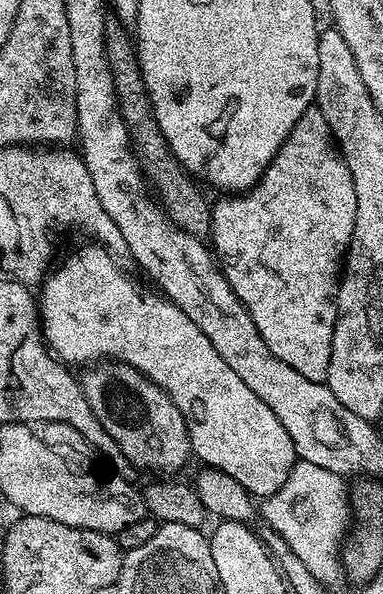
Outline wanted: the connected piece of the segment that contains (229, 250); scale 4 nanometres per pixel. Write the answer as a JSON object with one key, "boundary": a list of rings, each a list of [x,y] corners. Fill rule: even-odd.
{"boundary":[[[311,106],[299,121],[295,121],[295,129],[287,137],[287,141],[279,149],[279,153],[271,161],[271,165],[261,174],[261,179],[244,193],[233,193],[228,197],[221,197],[218,203],[214,202],[211,207],[211,251],[215,256],[220,268],[225,273],[225,280],[231,285],[235,297],[247,309],[251,321],[255,321],[255,329],[259,329],[259,337],[286,365],[291,365],[295,373],[303,373],[307,381],[316,383],[325,382],[327,369],[331,365],[331,345],[333,344],[333,330],[337,320],[337,285],[343,274],[345,255],[349,251],[351,233],[355,229],[355,181],[351,181],[351,169],[347,169],[347,161],[337,149],[333,141],[333,131],[327,125],[327,117],[317,106]]]}

